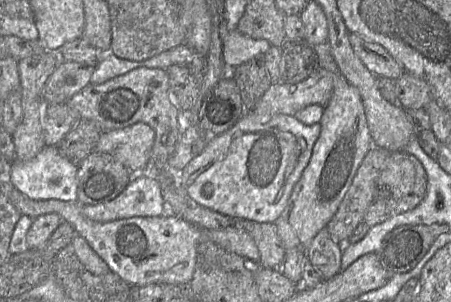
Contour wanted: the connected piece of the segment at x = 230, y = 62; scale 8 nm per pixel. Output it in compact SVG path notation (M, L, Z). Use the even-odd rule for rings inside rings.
M238 30L229 32L222 41L222 56L228 69L234 69L256 56L264 56L271 44L252 39Z

